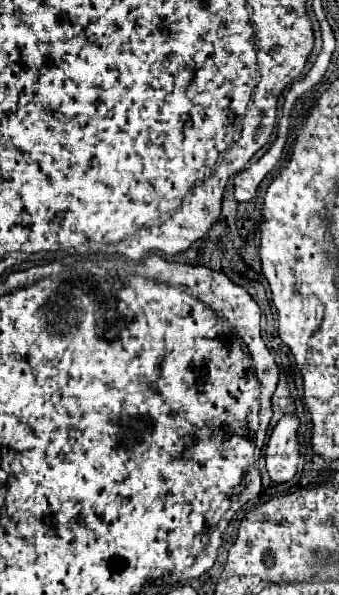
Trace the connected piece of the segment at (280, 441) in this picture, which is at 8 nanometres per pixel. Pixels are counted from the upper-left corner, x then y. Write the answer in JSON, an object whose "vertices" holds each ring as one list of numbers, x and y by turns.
{"vertices":[[295,413,283,415,273,427,267,443,267,473,275,483,287,483,295,477,299,465,299,417]]}

